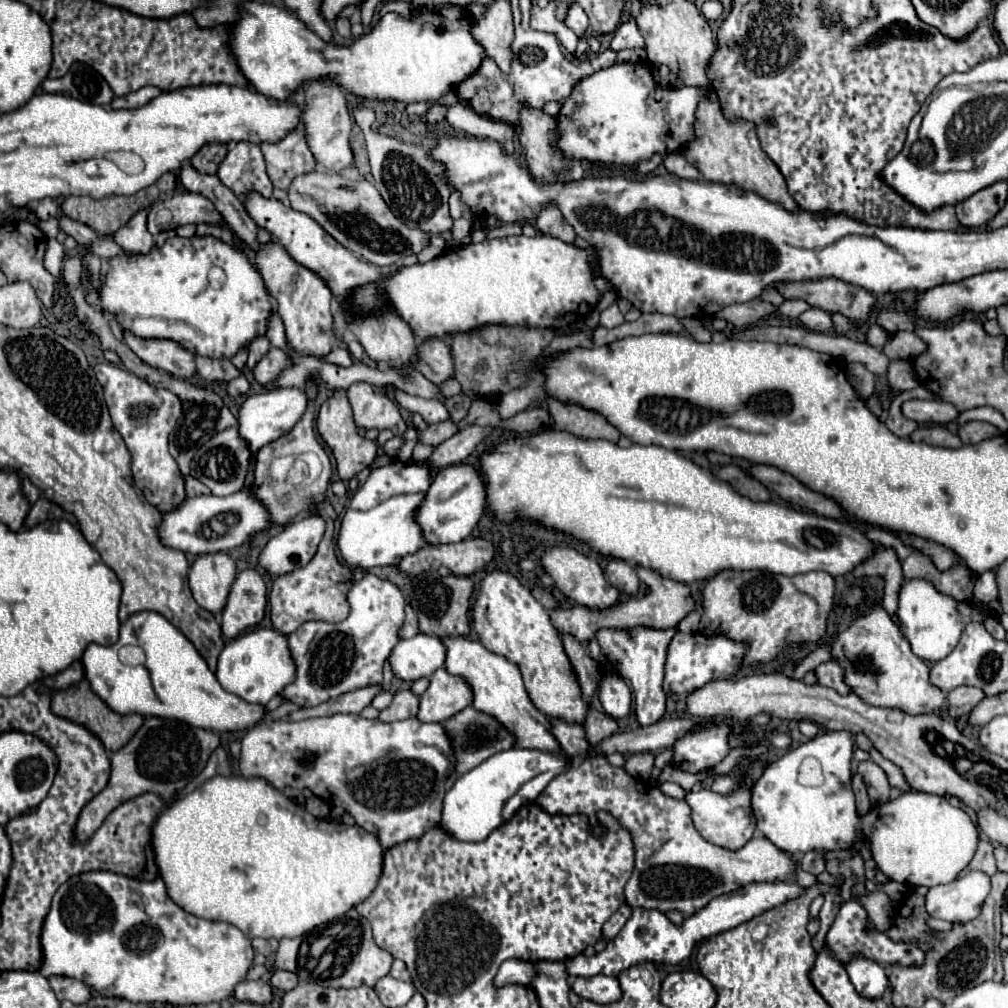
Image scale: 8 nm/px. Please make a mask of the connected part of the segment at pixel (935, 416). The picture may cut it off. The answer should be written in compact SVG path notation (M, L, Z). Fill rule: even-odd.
M906 400L902 404L902 414L908 420L916 420L920 424L948 424L956 420L958 410L950 402L944 400Z

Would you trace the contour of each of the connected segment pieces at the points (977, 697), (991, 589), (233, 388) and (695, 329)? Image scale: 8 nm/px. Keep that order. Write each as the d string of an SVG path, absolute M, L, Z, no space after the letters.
M958 686L956 690L948 692L948 698L950 698L950 710L948 714L952 718L960 718L960 716L966 716L974 710L974 706L984 698L984 690L980 688L974 688L974 686Z
M988 570L982 576L978 576L974 586L974 598L984 604L990 604L992 600L996 600L996 596L998 596L998 590L994 582L994 570Z
M238 376L232 382L228 382L228 394L230 396L240 396L240 394L246 394L248 390L250 390L250 384L244 376Z
M680 318L684 330L698 342L710 342L710 332L702 326L702 322L698 318Z

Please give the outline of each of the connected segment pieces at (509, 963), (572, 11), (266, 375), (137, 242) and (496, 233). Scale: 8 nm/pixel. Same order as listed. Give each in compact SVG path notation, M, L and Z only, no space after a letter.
M506 960L496 978L494 978L494 986L496 988L504 988L508 984L522 984L522 986L530 986L532 980L536 978L536 968L530 962L524 960Z
M572 4L572 6L568 8L568 16L566 16L564 24L566 24L568 28L572 28L578 36L584 36L586 30L588 30L588 18L586 18L584 10L582 10L580 6L576 6L576 4Z
M270 348L270 352L256 364L254 368L254 378L260 382L260 384L268 384L268 382L274 382L280 372L284 372L288 366L292 364L290 356L280 350L280 348Z
M142 208L138 210L130 222L126 222L116 234L114 234L114 240L116 244L128 252L128 254L146 254L150 252L150 248L154 246L154 240L152 240L152 234L146 230L146 214L148 214L148 208Z
M514 222L514 224L502 224L498 228L492 228L488 232L488 238L504 238L504 236L518 236L518 234L522 234L522 226Z

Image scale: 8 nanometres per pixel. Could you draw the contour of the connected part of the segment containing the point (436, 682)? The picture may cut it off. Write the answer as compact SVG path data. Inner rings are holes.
M440 668L430 678L428 690L420 696L418 718L422 722L444 722L458 714L458 710L470 706L472 700L472 686L462 676L454 676L446 668Z

